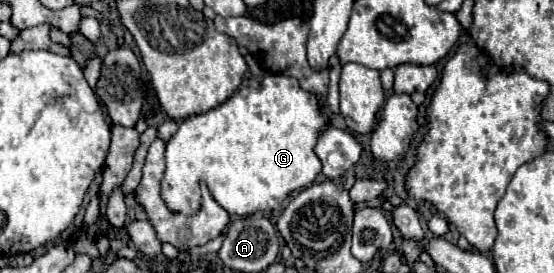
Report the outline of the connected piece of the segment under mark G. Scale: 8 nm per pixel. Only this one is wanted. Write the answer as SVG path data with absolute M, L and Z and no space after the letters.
M266 75L256 87L240 87L230 99L208 113L186 117L166 143L166 171L162 181L164 203L172 211L194 213L200 205L200 181L206 181L212 197L230 215L246 217L278 209L290 193L308 187L322 171L314 145L326 127L330 127L330 117L320 107L320 95L304 91L294 77Z

